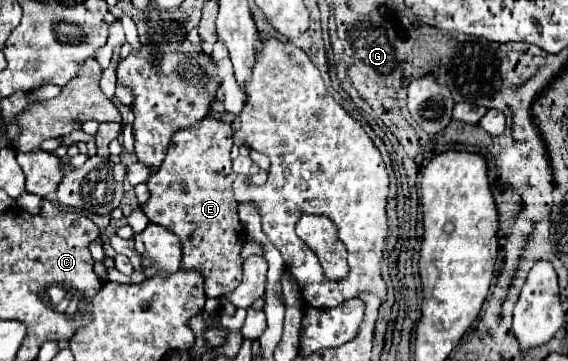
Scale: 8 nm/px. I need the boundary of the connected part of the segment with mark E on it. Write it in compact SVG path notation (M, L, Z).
M206 115L192 127L178 129L170 139L166 159L158 173L148 179L150 199L142 205L150 223L172 231L182 243L180 269L200 271L206 297L222 297L234 291L242 281L240 251L244 245L244 227L238 221L232 183L236 179L230 161L232 127Z

